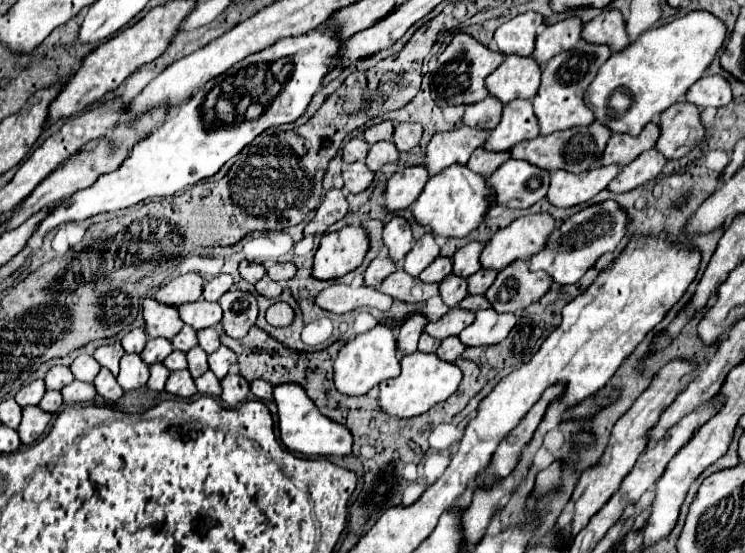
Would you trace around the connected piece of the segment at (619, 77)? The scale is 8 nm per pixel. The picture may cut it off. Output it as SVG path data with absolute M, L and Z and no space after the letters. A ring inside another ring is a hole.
M691 11L667 25L645 31L627 49L613 53L597 71L583 99L595 115L595 121L607 125L613 133L639 135L641 129L655 121L667 107L683 101L683 93L705 75L707 65L721 49L725 25L707 11ZM623 89L631 97L631 105L623 115L609 115L609 95Z

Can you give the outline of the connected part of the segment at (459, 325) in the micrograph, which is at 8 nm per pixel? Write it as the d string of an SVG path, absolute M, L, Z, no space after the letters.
M453 309L449 315L441 317L441 321L437 323L427 323L427 327L423 329L427 335L443 341L451 335L459 335L467 325L471 325L475 319L475 313L471 311L459 311L459 309Z

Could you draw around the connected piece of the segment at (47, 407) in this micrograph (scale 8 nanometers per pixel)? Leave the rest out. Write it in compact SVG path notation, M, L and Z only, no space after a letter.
M47 391L45 395L43 395L43 399L39 401L39 407L43 409L43 411L47 411L47 413L57 413L59 409L61 409L61 405L63 405L63 399L61 399L61 395L59 395L59 391Z

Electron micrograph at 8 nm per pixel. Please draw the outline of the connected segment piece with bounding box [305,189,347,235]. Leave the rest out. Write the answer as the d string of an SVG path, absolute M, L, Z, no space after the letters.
M329 189L315 211L315 217L305 225L305 235L325 233L333 223L341 221L347 215L347 199L341 189Z

